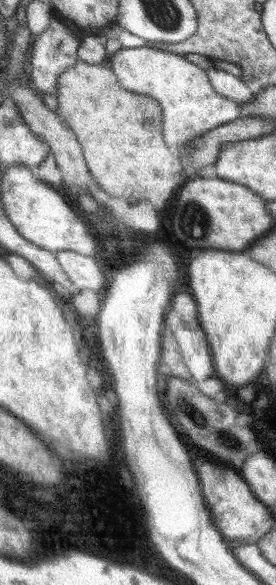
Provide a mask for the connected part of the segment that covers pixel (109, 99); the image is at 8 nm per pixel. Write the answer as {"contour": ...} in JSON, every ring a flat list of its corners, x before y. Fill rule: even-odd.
{"contour":[[79,58,57,77,55,95,59,105,56,111,68,123,68,128,75,132,89,172,97,184,110,196,127,200,129,203,148,200,162,214,168,200,172,196,178,196,184,182,180,176,180,159,163,136,162,105,154,97,125,89,107,63,90,64]]}

